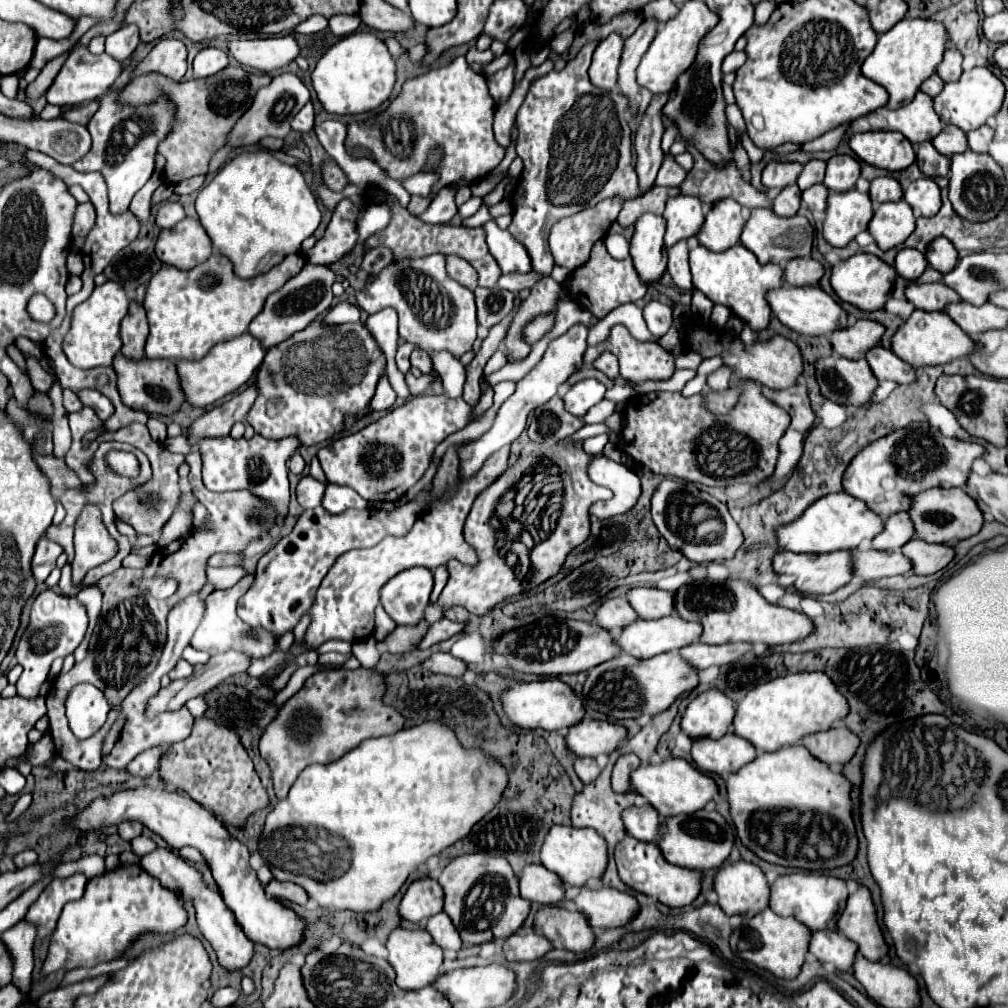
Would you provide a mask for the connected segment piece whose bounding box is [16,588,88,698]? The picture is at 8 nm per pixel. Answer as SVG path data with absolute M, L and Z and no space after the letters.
M52 588L40 592L30 610L30 626L26 628L26 632L20 638L18 648L16 648L16 660L20 666L24 666L24 672L16 682L18 694L24 698L36 696L40 690L40 684L48 678L52 660L74 652L78 648L78 644L82 642L86 628L88 628L88 616L86 616L84 606L76 598L62 596Z

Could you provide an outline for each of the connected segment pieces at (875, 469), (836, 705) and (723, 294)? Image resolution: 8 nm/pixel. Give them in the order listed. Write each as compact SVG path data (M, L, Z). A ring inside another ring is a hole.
M914 422L868 444L846 468L842 488L846 494L866 502L872 512L886 518L894 512L906 512L914 492L922 492L930 486L962 488L974 458L982 456L982 452L984 448L976 442L946 438L938 430L932 430L926 422Z
M822 672L786 674L752 688L736 706L732 730L746 738L756 750L772 752L782 746L796 744L810 732L820 732L832 722L846 716L846 698L834 688L832 680Z
M736 244L724 252L712 252L706 246L692 248L690 250L690 270L692 270L694 288L704 292L712 302L728 306L730 312L742 318L754 332L768 326L772 312L770 312L770 306L764 294L770 288L778 288L782 284L780 266L760 264L748 248L744 248L742 244Z

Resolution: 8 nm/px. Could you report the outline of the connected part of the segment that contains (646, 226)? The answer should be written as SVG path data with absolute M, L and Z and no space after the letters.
M642 214L634 224L634 236L630 242L630 252L636 272L642 276L644 284L658 282L666 270L666 246L664 246L666 220L658 214Z

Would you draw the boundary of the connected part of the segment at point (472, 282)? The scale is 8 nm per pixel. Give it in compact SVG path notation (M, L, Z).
M446 256L446 270L448 270L448 276L452 280L456 280L458 284L464 284L466 288L476 288L476 280L478 280L478 274L474 272L474 268L462 260L462 258L456 258L456 256Z

